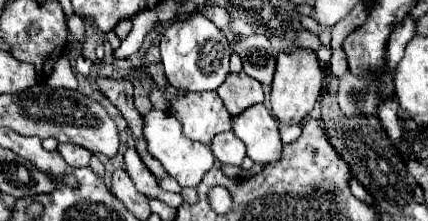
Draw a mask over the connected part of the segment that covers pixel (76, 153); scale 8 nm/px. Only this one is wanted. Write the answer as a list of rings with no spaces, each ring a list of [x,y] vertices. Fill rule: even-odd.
[[[61,143],[57,147],[57,151],[61,153],[61,157],[71,165],[71,167],[89,167],[93,153],[87,151],[85,147],[79,145],[69,145],[69,143]]]

